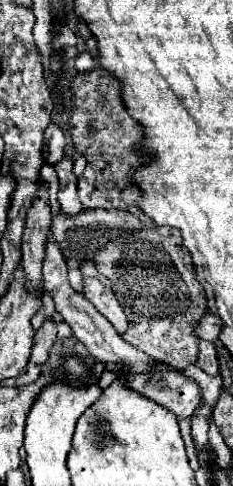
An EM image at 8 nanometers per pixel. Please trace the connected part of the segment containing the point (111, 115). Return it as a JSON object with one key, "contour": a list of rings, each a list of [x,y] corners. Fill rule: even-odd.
{"contour":[[[98,68],[98,72],[76,74],[70,80],[70,92],[74,96],[70,112],[72,144],[76,152],[86,158],[86,170],[78,178],[78,196],[84,206],[82,210],[128,210],[128,206],[120,200],[120,192],[126,186],[132,186],[130,174],[146,162],[142,160],[142,154],[134,150],[134,146],[144,138],[144,128],[128,116],[118,90],[118,82],[102,68]]]}

